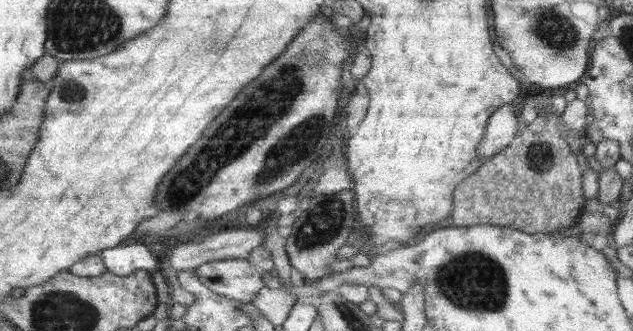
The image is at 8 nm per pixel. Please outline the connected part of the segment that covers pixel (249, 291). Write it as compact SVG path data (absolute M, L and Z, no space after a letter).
M247 258L205 262L195 271L204 286L234 301L250 303L265 286L262 270Z

